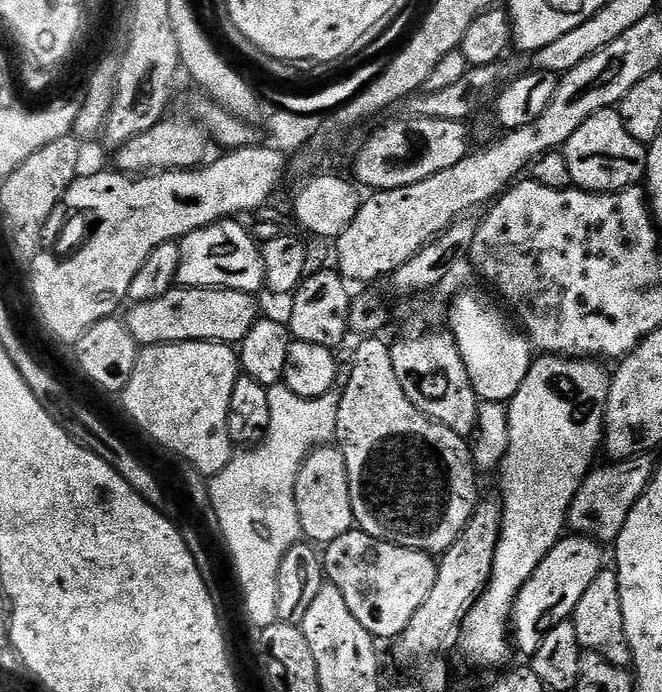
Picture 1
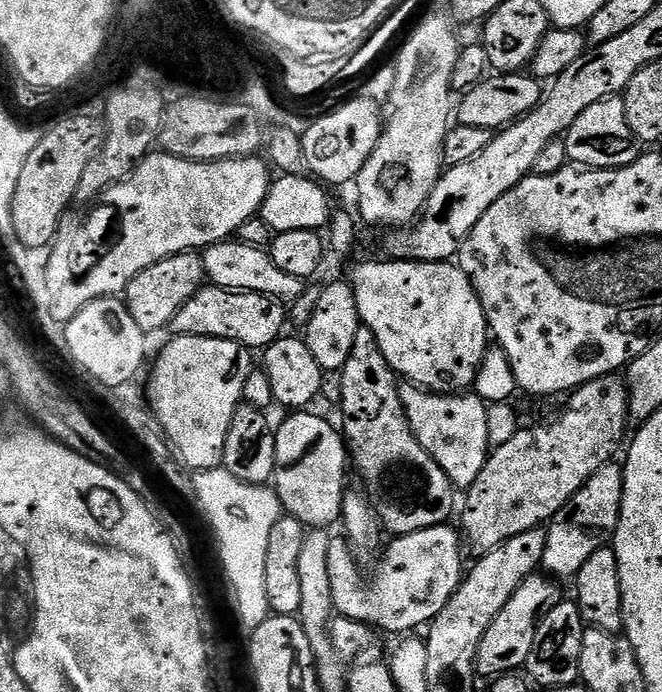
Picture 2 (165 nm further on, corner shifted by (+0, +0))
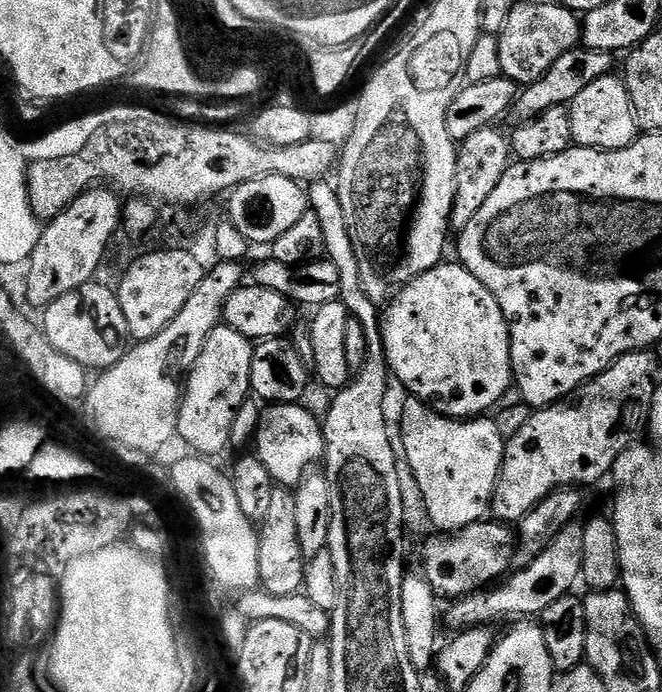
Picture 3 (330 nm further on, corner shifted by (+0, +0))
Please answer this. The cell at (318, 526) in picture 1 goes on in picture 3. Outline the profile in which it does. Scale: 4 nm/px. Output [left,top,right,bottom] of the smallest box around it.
[254,403,324,489]

